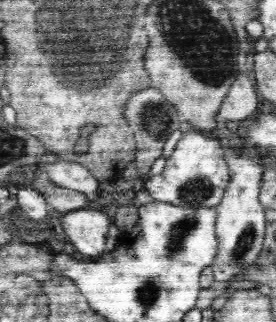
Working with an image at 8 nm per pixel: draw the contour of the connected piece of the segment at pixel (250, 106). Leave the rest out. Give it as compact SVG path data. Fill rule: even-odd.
M240 73L230 86L217 119L224 119L228 122L246 120L257 109L258 96L254 89L254 83L244 73Z

